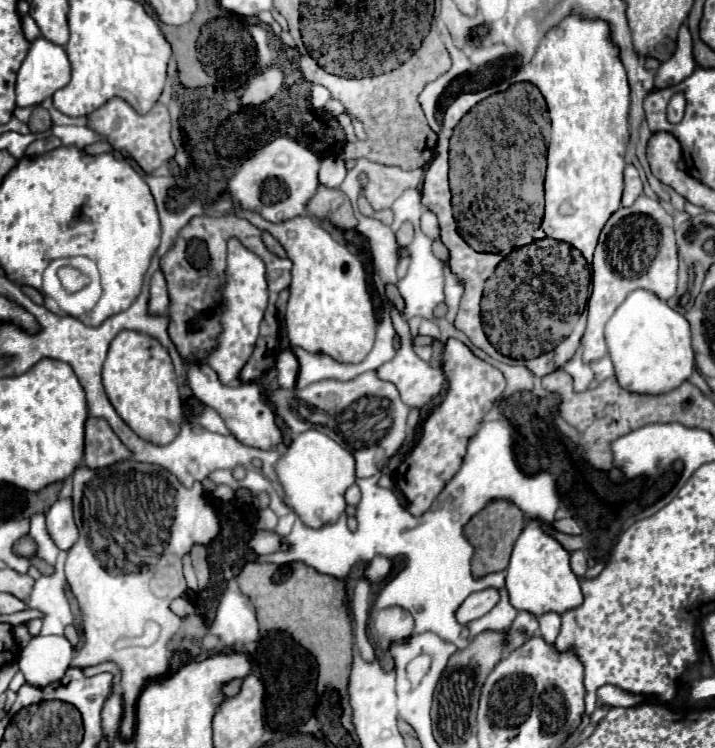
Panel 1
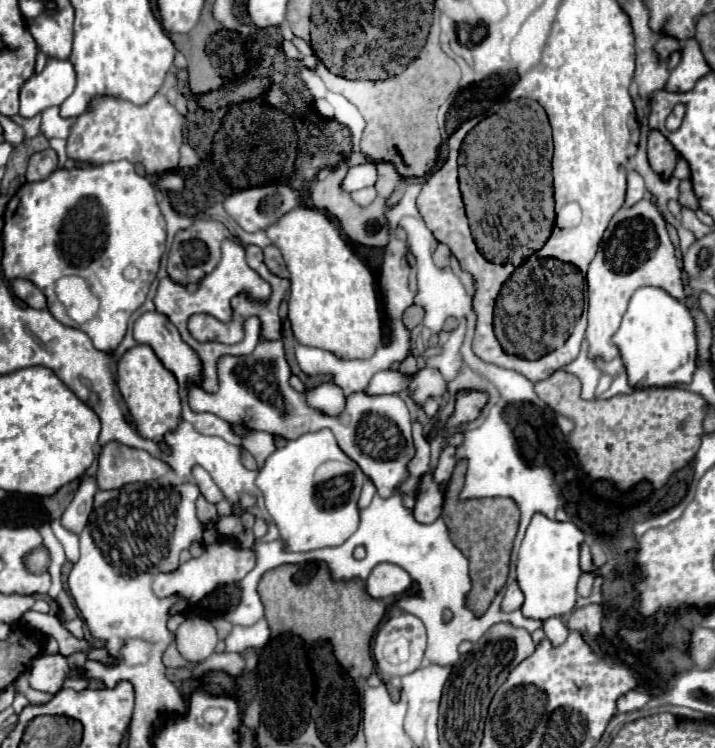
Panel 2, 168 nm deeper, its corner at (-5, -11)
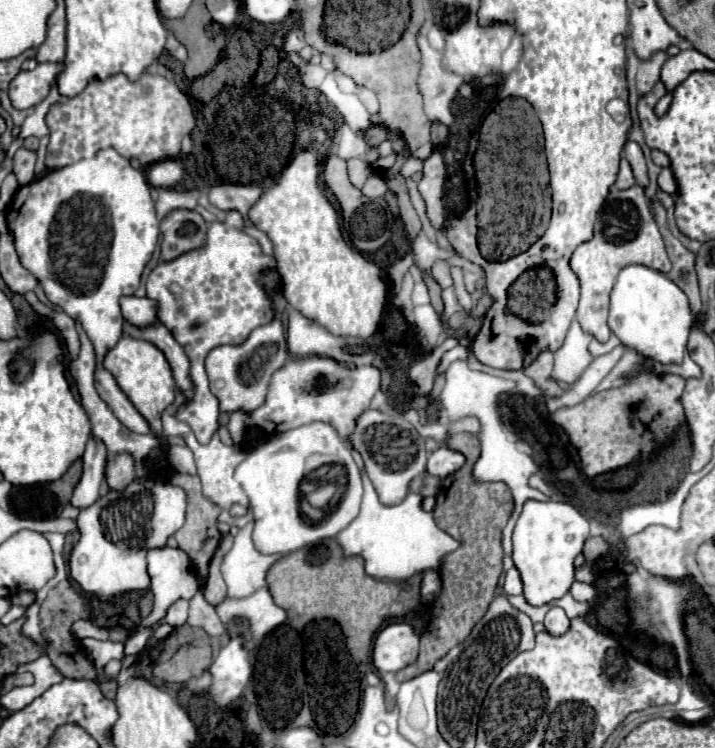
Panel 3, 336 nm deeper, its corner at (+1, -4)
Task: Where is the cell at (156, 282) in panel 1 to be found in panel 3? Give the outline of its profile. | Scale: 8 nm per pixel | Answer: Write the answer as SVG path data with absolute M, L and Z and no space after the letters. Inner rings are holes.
M227 210L225 220L209 224L201 248L157 264L147 280L147 296L157 300L157 320L169 328L191 364L193 396L185 398L177 390L173 402L175 418L189 424L201 444L207 444L219 426L219 400L209 390L205 356L223 344L243 344L257 326L267 324L275 316L273 300L259 282L263 272L275 270L275 258L265 256L257 240L243 234L243 226L243 216L237 210Z

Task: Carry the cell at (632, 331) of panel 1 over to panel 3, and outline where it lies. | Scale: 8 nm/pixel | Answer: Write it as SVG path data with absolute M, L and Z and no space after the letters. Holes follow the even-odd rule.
M643 264L625 266L611 290L609 308L609 328L611 332L629 348L635 348L647 358L659 360L663 364L681 362L687 338L693 326L693 312L685 292L669 280L667 274L647 268Z

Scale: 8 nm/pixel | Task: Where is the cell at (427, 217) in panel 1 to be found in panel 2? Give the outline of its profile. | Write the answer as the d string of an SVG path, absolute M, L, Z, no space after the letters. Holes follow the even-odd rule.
M439 243L437 249L433 251L433 261L435 261L435 265L439 265L439 267L447 267L447 265L449 265L449 259L451 259L451 251L449 251L449 247L447 247L445 243Z

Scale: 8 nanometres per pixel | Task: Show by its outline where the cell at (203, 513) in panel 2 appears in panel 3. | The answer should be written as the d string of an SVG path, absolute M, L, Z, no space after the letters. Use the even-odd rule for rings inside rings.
M121 454L109 456L105 476L111 490L123 492L135 480L135 466L133 466L131 456L121 456Z

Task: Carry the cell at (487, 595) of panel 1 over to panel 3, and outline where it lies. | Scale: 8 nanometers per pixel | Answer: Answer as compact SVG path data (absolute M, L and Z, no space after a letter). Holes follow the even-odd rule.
M513 566L505 574L505 594L523 594L523 582L519 570Z

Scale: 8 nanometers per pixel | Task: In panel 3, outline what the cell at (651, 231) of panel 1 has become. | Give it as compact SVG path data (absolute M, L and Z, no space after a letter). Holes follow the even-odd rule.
M631 186L627 190L611 188L607 200L595 222L595 236L589 242L583 242L571 258L571 268L581 282L581 298L577 308L577 320L581 328L593 334L599 342L607 342L611 330L607 326L609 312L609 292L613 288L613 280L617 272L625 268L625 264L645 264L649 268L657 268L659 272L669 272L671 262L665 252L663 238L659 228L651 216L647 198L641 186Z

